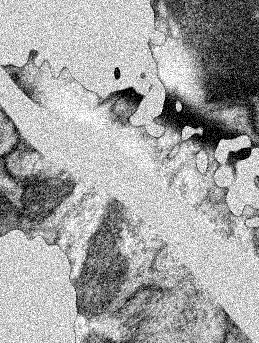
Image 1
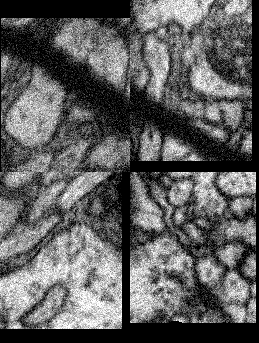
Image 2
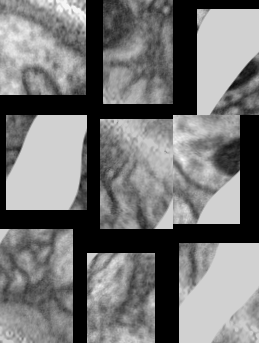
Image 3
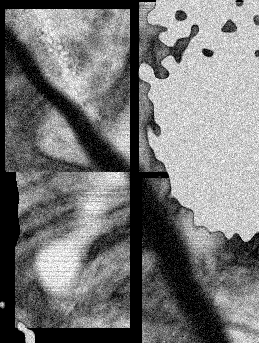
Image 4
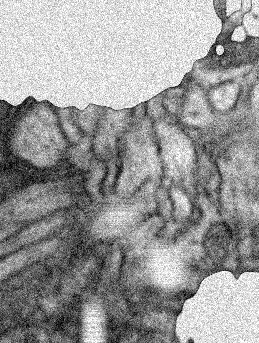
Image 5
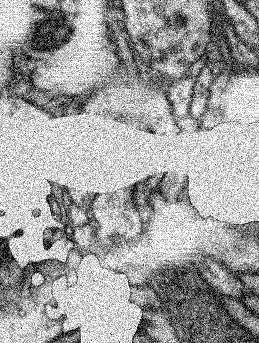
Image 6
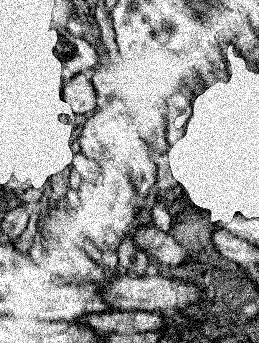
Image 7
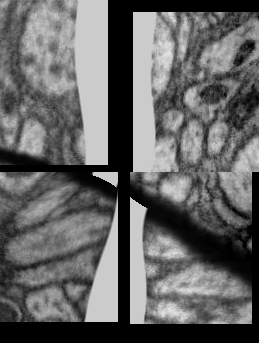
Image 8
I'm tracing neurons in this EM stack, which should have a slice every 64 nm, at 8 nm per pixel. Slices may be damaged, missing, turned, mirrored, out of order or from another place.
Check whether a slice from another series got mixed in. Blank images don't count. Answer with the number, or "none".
1

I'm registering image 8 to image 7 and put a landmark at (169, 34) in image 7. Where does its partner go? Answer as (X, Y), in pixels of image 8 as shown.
(38, 42)

